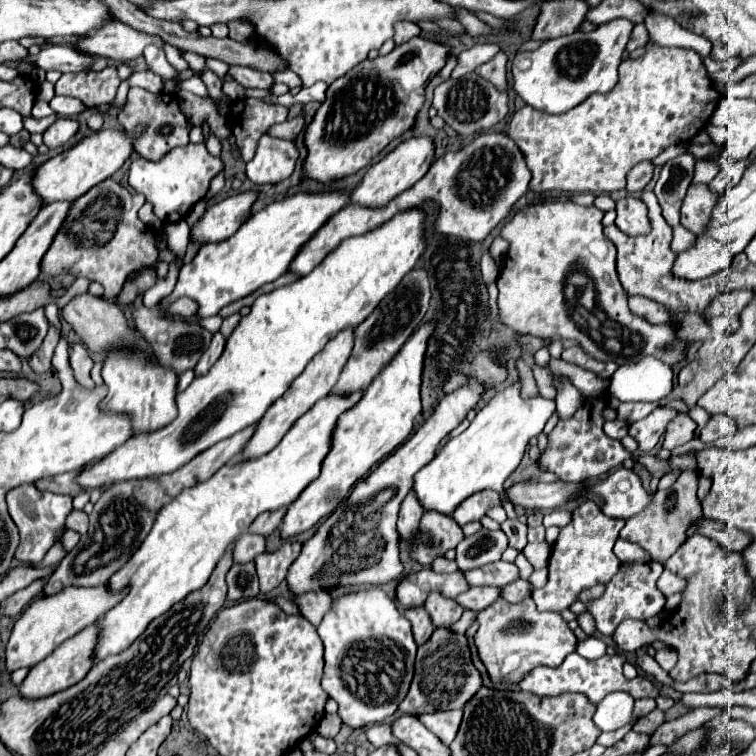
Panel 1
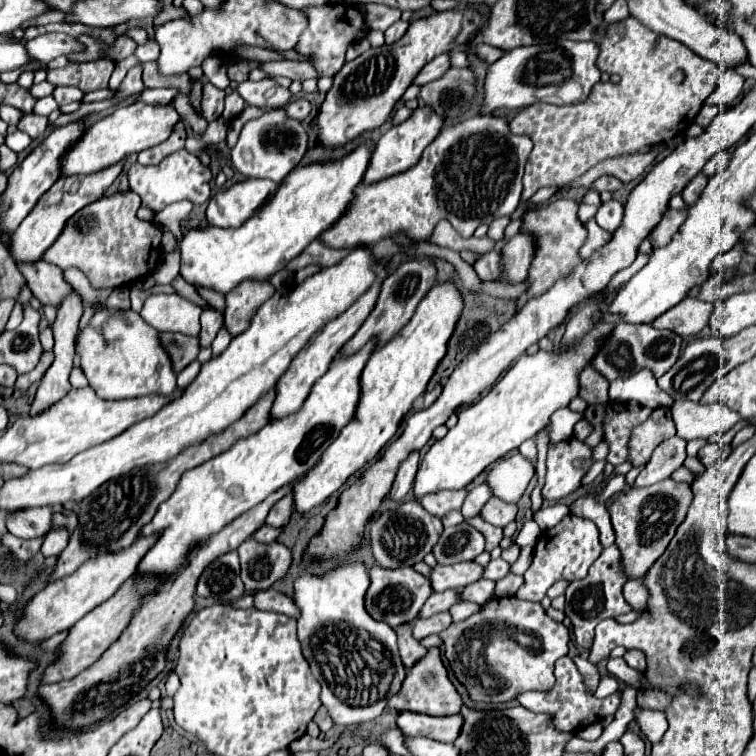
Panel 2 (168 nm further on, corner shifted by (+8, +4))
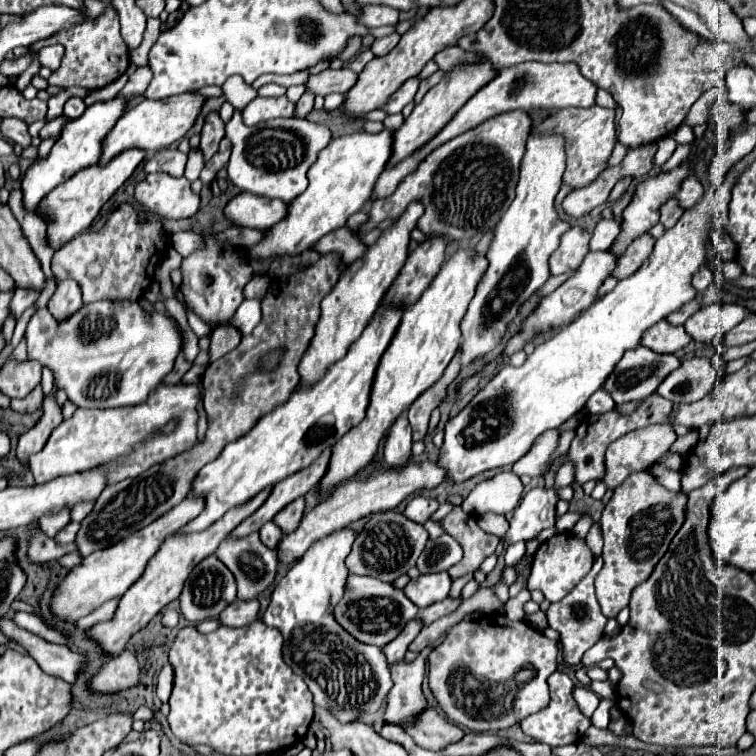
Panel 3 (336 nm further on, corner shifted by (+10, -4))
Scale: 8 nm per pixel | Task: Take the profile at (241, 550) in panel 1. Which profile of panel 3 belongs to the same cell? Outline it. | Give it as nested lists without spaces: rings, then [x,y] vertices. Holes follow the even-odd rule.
[[[268,521],[262,529],[260,529],[260,539],[262,539],[262,543],[266,545],[266,547],[276,547],[278,545],[278,541],[282,539],[282,529],[274,523],[274,521]]]

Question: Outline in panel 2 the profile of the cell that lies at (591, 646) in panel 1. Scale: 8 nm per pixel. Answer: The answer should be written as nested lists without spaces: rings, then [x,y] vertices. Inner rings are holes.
[[[576,655],[576,657],[574,657],[574,663],[578,665],[578,669],[580,669],[580,673],[582,673],[582,675],[590,677],[590,681],[586,681],[586,683],[598,685],[598,683],[596,683],[596,681],[598,681],[598,677],[596,677],[596,665],[592,665],[588,659],[584,659],[584,657],[580,657],[580,655]]]

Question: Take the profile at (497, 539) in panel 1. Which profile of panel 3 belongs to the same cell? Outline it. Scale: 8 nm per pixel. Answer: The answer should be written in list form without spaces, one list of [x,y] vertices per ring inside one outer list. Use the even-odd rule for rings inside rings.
[[[440,535],[438,539],[428,541],[424,553],[420,553],[418,557],[416,567],[420,573],[440,573],[456,565],[460,559],[462,547],[450,535]]]

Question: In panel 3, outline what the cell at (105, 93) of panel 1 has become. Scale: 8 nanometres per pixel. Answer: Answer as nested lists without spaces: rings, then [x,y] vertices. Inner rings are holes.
[[[106,9],[92,21],[86,21],[80,29],[64,29],[47,39],[37,41],[30,49],[39,51],[42,47],[53,44],[64,45],[64,57],[60,67],[50,75],[48,83],[62,89],[72,85],[80,85],[86,89],[102,89],[104,85],[116,81],[122,73],[126,73],[130,65],[128,45],[124,45],[124,39],[120,37],[118,17],[116,13],[112,13],[112,9]]]

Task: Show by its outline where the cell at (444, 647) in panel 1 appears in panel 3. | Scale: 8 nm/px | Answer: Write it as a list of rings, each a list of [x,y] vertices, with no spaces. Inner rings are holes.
[[[428,707],[424,713],[418,715],[416,723],[408,727],[408,733],[416,741],[416,745],[430,749],[430,751],[442,751],[448,745],[460,741],[464,737],[462,729],[448,723],[436,707]]]

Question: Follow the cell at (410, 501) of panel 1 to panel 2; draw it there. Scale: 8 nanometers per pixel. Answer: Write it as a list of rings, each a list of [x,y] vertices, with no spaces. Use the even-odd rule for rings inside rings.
[[[414,451],[398,469],[398,477],[394,481],[394,487],[390,491],[390,499],[392,501],[402,501],[406,497],[406,493],[412,489],[412,483],[414,483],[414,477],[416,477],[416,471],[418,471],[418,461],[420,461],[420,455]]]

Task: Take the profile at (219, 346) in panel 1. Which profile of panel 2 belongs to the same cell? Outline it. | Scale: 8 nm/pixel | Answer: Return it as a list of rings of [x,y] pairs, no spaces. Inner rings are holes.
[[[204,309],[202,311],[202,319],[200,319],[200,323],[202,323],[202,331],[200,331],[200,347],[202,349],[208,349],[210,345],[212,345],[212,341],[216,339],[216,333],[220,331],[220,327],[222,327],[222,321],[224,321],[224,315],[220,313],[220,311],[216,311],[216,309]]]

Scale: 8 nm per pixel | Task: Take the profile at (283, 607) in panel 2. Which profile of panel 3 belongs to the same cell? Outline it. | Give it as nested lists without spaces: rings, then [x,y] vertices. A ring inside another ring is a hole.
[[[232,601],[226,605],[226,609],[218,615],[218,621],[222,627],[244,627],[258,619],[258,601]]]

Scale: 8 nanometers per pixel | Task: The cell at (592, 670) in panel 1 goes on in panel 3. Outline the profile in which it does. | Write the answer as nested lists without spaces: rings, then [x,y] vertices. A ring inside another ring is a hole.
[[[552,673],[550,679],[548,679],[548,685],[550,685],[550,705],[540,711],[540,713],[534,713],[526,719],[520,721],[520,727],[526,735],[530,735],[532,739],[540,741],[540,743],[548,743],[552,747],[556,745],[570,745],[570,743],[576,743],[582,739],[584,731],[590,727],[590,719],[586,719],[580,709],[578,709],[578,703],[574,701],[572,697],[572,689],[574,689],[574,683],[572,679],[566,675],[566,673]]]

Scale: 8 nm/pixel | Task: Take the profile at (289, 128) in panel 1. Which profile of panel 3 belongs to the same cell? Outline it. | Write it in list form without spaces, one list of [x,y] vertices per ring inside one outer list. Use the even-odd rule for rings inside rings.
[[[306,91],[306,93],[300,97],[300,101],[296,103],[296,117],[304,119],[306,113],[312,111],[312,107],[314,107],[314,97],[316,97],[316,95],[314,95],[312,91]]]

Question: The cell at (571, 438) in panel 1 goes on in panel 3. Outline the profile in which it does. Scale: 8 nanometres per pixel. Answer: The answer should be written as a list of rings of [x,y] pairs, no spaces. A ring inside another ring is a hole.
[[[530,489],[516,507],[510,519],[510,529],[502,541],[509,545],[516,541],[530,541],[543,529],[554,527],[556,503],[556,489]]]

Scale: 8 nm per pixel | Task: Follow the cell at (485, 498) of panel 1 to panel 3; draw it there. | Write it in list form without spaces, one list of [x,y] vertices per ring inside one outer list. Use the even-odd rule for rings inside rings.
[[[416,495],[414,499],[408,501],[406,509],[404,509],[404,517],[408,517],[410,521],[416,523],[426,523],[428,517],[438,509],[438,501],[424,497],[424,495]]]

